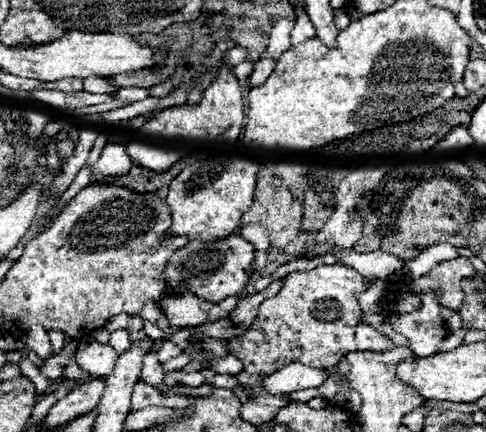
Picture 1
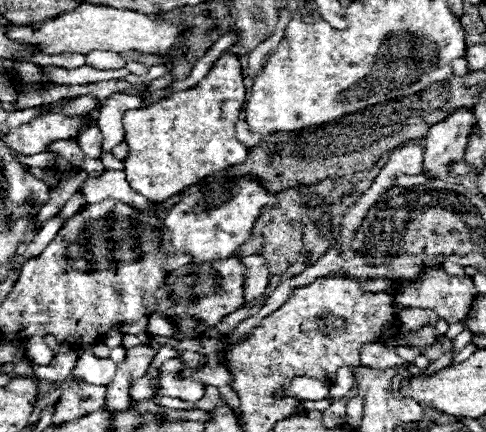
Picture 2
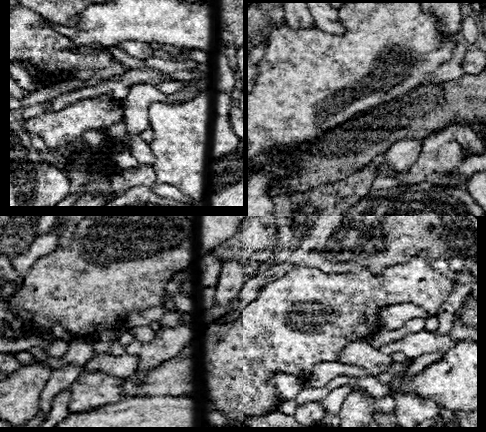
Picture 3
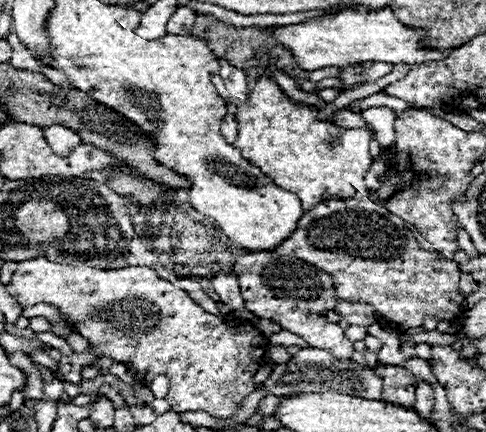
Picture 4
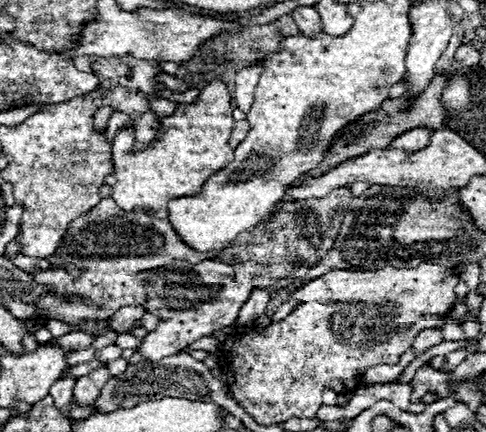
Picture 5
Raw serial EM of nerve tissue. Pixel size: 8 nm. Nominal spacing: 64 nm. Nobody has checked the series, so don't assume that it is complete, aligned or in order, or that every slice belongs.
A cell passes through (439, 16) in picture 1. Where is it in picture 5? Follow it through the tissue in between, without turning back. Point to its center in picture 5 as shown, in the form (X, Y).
(311, 90)

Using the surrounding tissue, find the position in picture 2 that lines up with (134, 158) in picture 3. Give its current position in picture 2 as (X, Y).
(107, 169)

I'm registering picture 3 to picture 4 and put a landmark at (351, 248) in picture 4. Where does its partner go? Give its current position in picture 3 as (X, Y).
(140, 249)

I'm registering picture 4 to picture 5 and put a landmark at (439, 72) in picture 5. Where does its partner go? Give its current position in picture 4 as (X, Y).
(27, 66)

